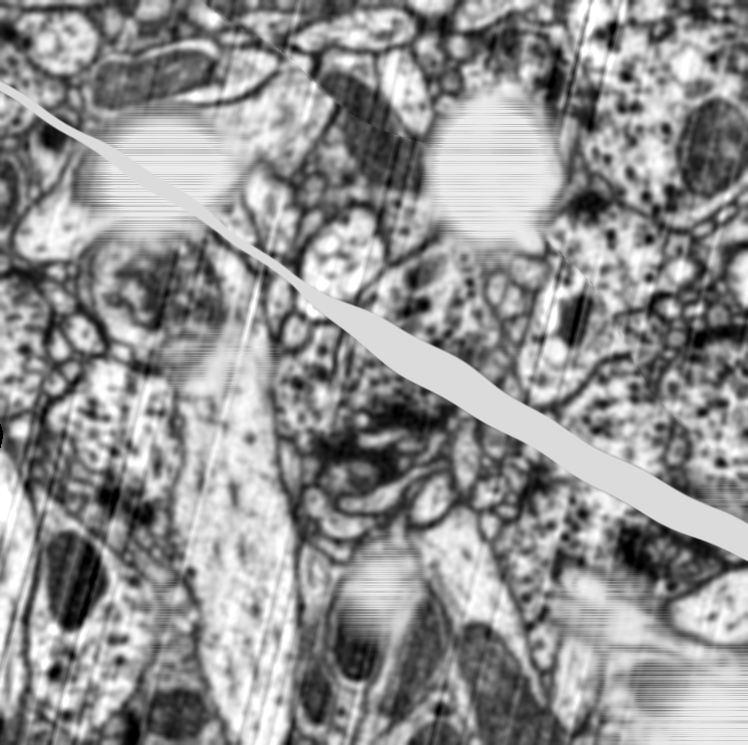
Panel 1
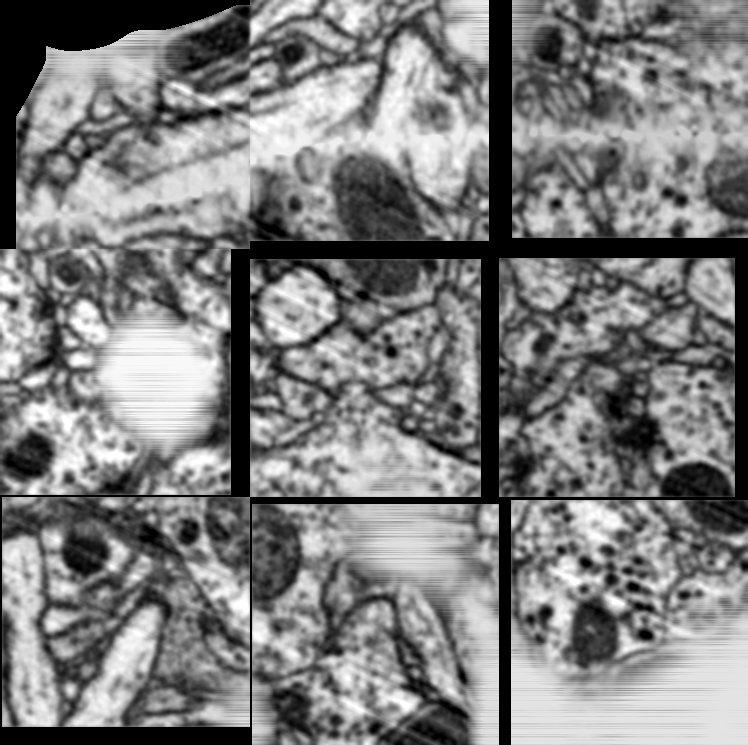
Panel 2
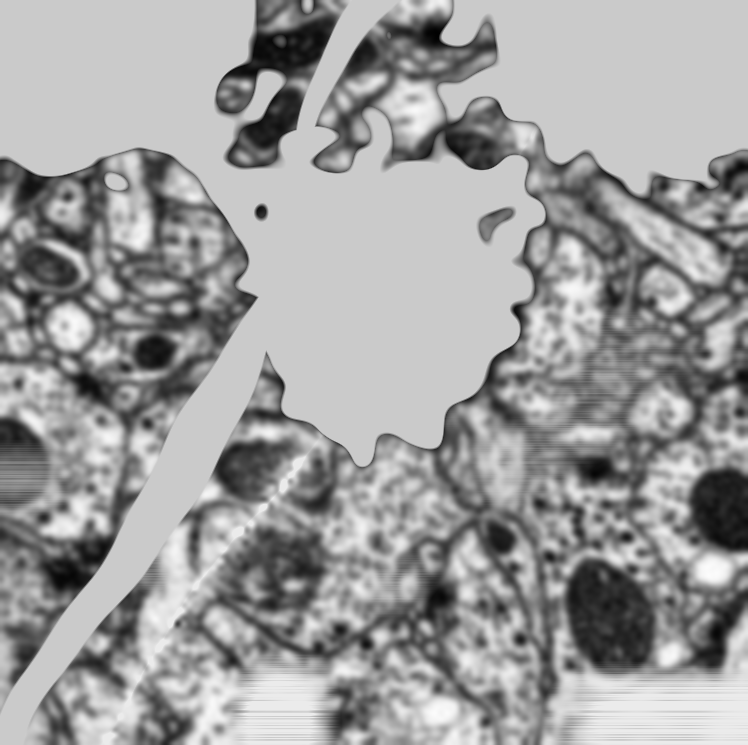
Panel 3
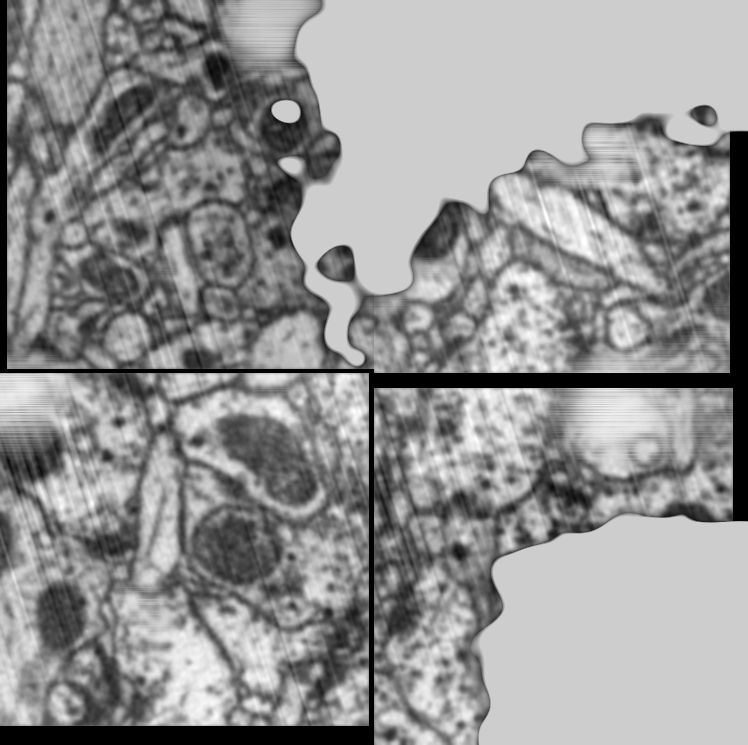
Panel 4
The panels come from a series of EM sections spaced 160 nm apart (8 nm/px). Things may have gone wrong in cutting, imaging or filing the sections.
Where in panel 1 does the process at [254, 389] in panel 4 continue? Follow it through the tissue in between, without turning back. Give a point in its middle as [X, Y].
[343, 259]

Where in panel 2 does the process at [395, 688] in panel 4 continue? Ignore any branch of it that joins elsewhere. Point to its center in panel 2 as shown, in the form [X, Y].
[356, 694]

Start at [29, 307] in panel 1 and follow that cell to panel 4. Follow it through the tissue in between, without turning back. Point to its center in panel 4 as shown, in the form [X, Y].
[64, 334]

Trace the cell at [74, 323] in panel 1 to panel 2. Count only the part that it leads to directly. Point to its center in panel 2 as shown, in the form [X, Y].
[84, 316]

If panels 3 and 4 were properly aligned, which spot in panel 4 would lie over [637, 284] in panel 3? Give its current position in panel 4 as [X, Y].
[598, 305]

